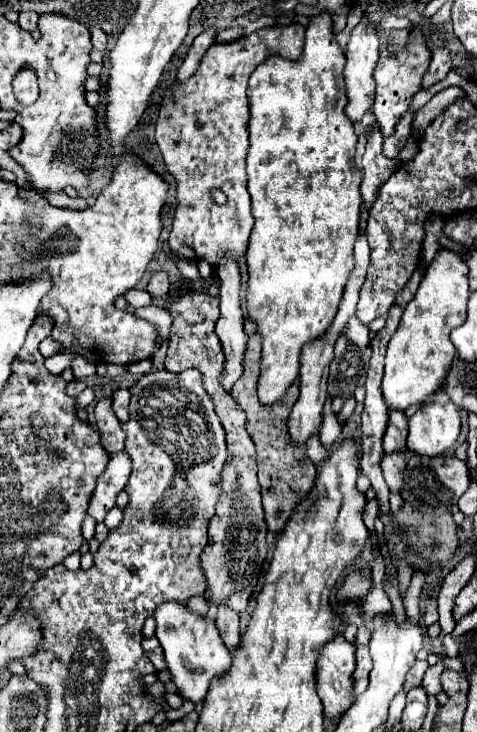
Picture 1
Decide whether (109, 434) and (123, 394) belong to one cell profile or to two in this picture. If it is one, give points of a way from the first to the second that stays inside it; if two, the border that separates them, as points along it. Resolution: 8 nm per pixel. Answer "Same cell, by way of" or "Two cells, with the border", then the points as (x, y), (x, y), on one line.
Two cells, with the border (111, 396), (113, 399), (114, 413), (116, 413), (116, 417), (120, 420), (120, 423), (122, 424)

